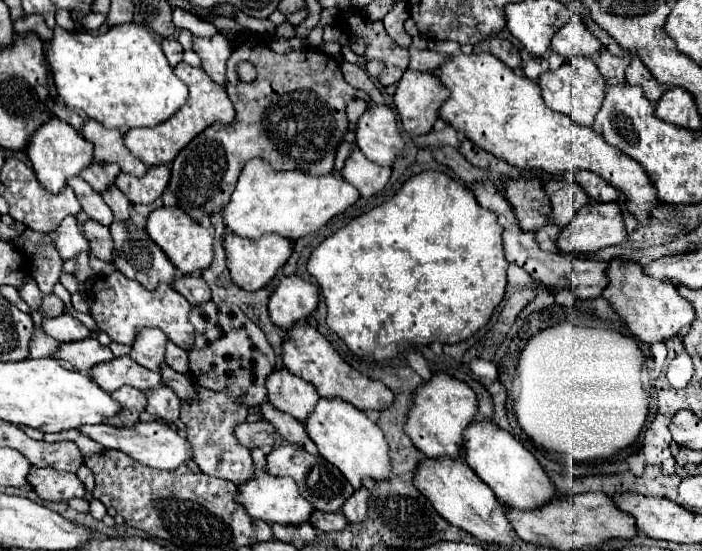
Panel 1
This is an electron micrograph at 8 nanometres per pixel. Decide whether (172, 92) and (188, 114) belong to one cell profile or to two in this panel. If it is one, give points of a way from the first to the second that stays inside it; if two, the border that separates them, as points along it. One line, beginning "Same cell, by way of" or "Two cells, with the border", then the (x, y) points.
Two cells, with the border (125, 130), (155, 127), (155, 125), (163, 124), (187, 103), (189, 98), (188, 87), (175, 75), (173, 68)

